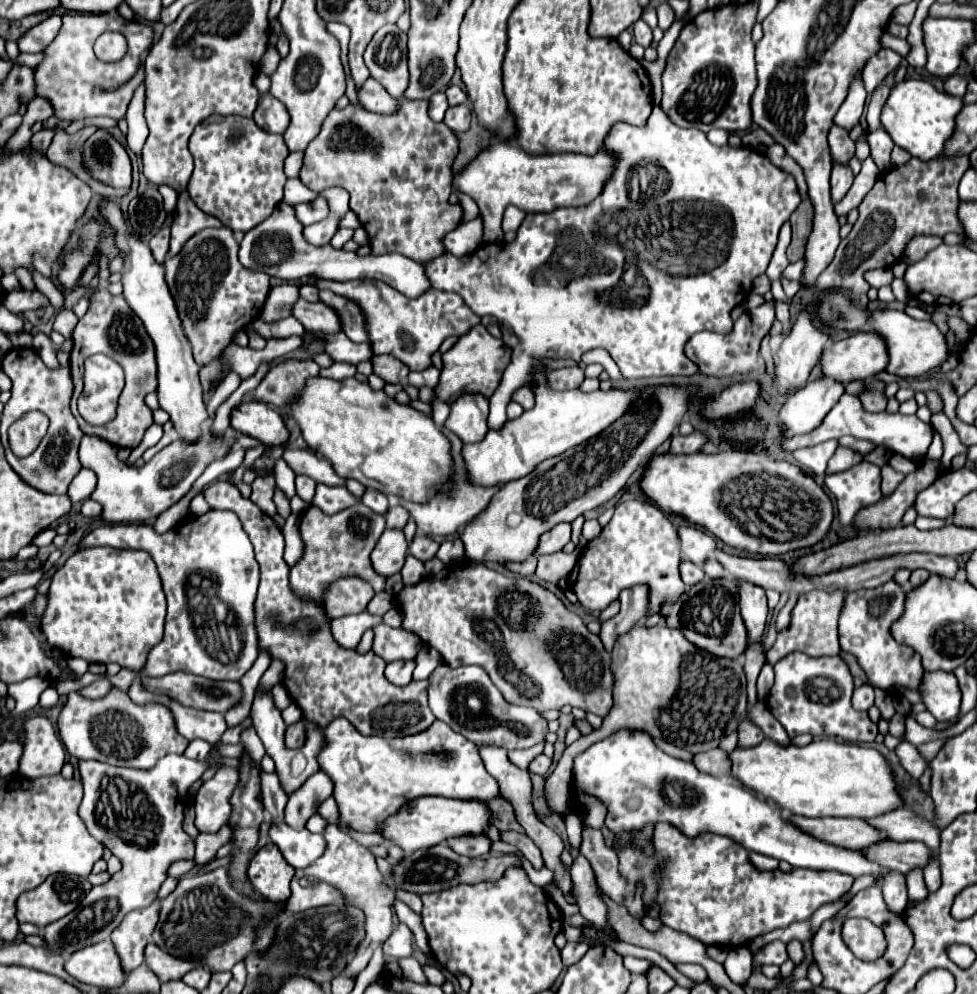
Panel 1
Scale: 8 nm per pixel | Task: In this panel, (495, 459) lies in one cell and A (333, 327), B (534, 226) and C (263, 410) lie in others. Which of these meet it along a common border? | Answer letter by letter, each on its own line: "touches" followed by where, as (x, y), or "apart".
A: apart
B: touches (533, 373)
C: apart

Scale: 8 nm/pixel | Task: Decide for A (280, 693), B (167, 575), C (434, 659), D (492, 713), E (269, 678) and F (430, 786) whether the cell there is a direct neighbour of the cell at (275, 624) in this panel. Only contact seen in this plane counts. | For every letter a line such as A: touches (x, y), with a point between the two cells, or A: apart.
A: touches (287, 691)
B: touches (254, 559)
C: touches (419, 680)
D: touches (427, 700)
E: touches (283, 666)
F: touches (376, 734)

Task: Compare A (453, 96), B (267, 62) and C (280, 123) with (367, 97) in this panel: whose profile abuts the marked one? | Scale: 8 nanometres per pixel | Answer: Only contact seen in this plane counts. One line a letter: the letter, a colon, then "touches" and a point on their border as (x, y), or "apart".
A: apart
B: apart
C: apart

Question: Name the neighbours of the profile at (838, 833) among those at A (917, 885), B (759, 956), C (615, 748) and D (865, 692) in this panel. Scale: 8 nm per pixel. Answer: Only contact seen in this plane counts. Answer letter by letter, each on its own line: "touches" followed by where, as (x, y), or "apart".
A: apart
B: apart
C: touches (818, 838)
D: apart

